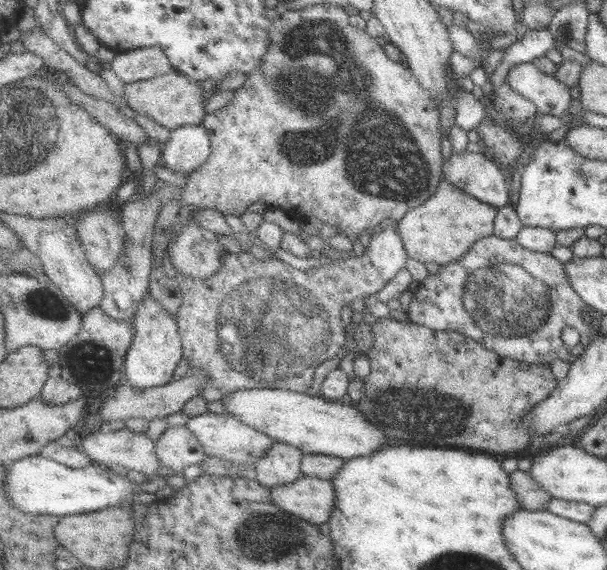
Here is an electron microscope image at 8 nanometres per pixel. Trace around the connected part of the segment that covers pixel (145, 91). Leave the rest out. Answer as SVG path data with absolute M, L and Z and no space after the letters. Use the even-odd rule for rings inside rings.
M173 70L167 75L161 75L148 79L139 80L125 86L125 98L128 105L136 112L148 115L157 123L170 130L179 129L179 126L202 125L205 119L205 103L203 103L203 94L201 81L197 82L182 72Z

